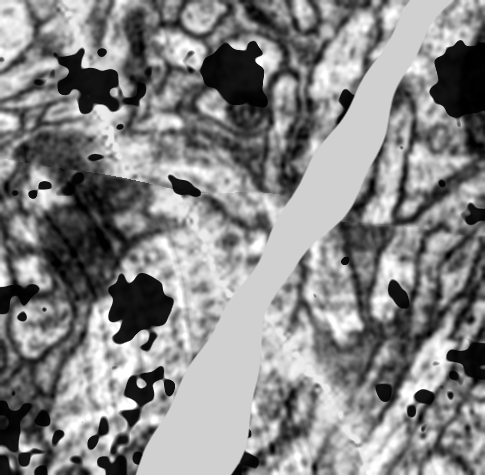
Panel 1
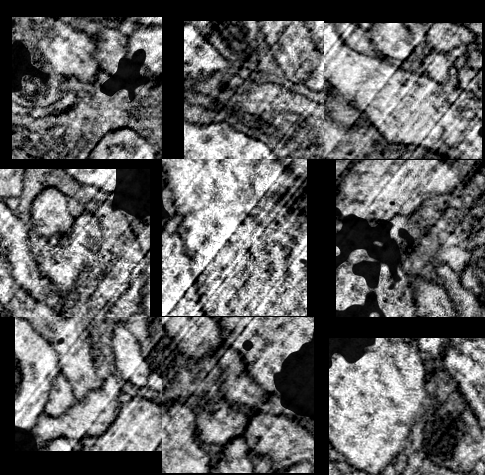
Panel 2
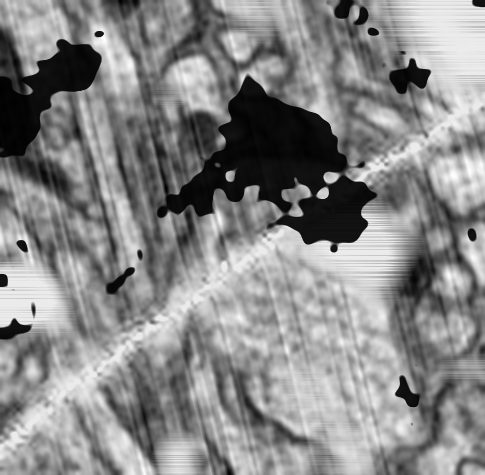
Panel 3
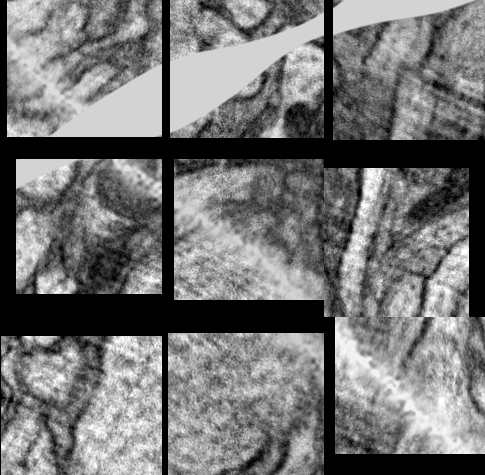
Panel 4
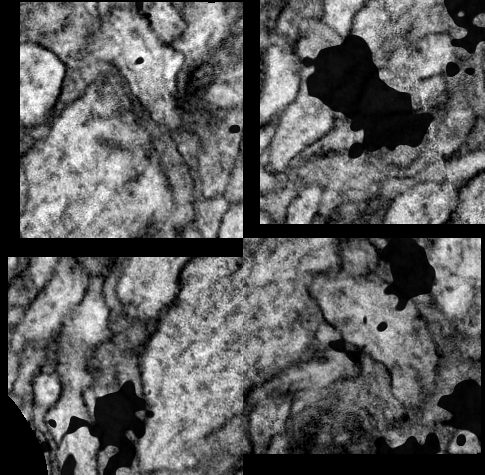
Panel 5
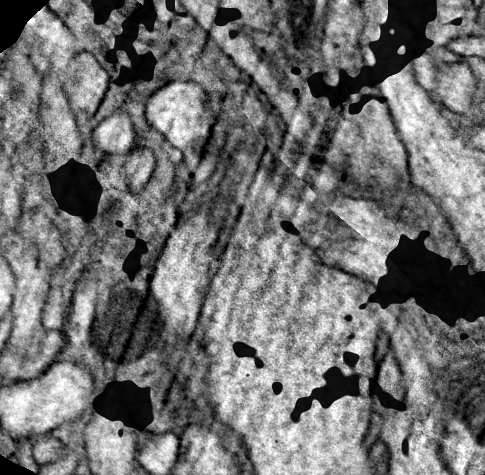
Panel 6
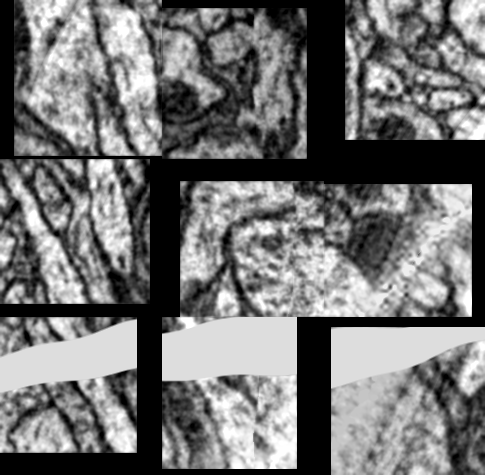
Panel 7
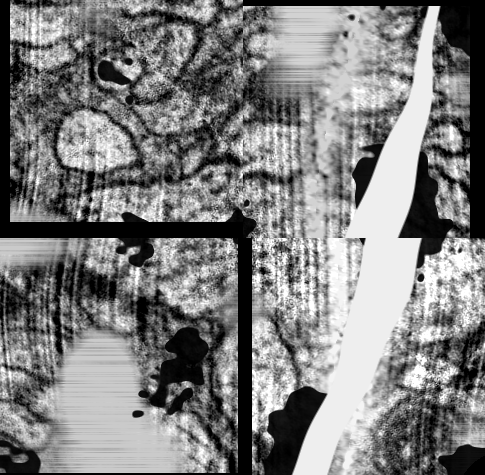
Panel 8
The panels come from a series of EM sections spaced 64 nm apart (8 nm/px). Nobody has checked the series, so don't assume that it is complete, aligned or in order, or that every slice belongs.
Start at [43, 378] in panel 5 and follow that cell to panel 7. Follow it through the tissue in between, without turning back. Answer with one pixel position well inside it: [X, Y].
[425, 291]

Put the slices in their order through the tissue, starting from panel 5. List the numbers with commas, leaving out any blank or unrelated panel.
5, 8, 2, 6, 4, 3, 1, 7

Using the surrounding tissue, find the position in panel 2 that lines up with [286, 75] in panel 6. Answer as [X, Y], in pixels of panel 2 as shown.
[252, 97]

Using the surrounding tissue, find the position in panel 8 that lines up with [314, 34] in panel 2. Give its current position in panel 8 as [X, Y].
[42, 376]

